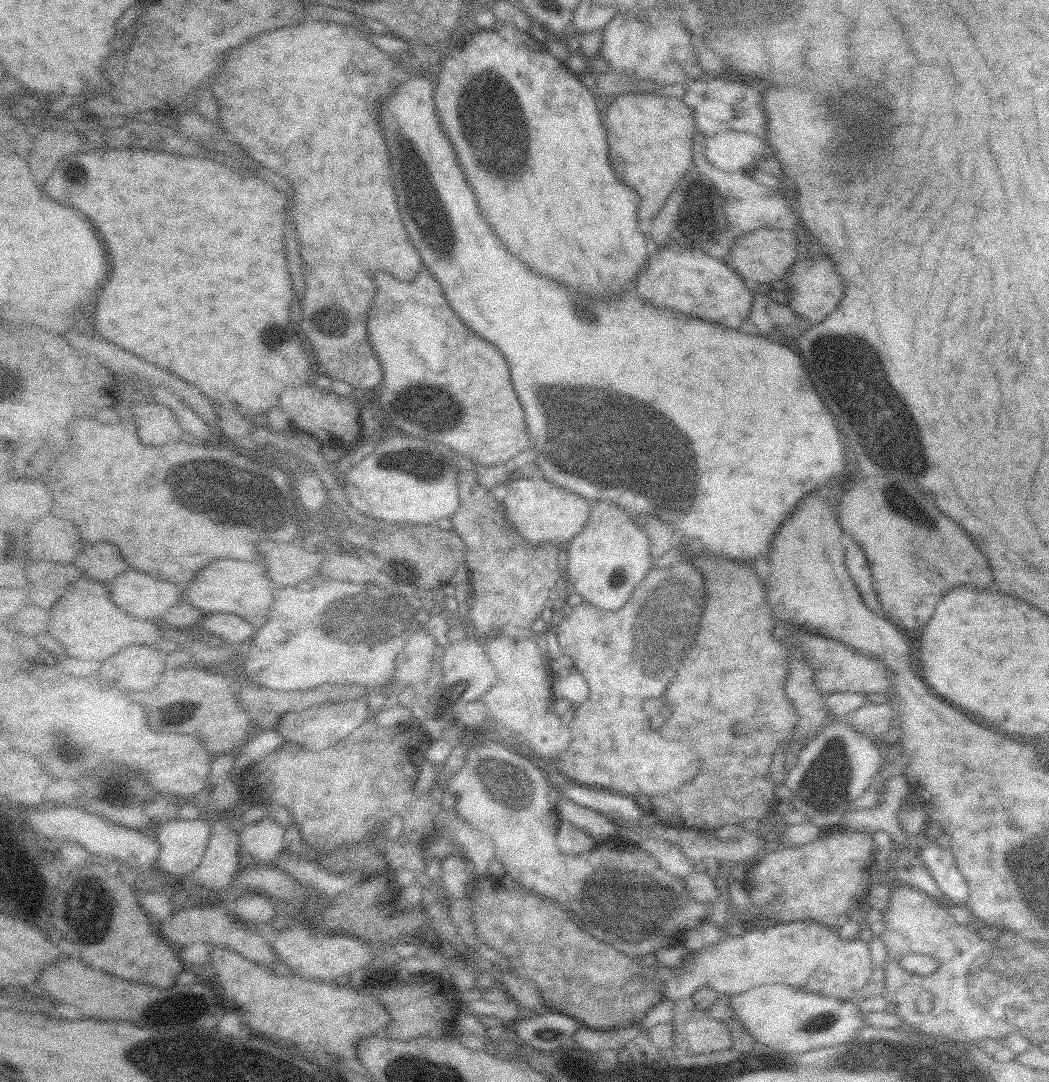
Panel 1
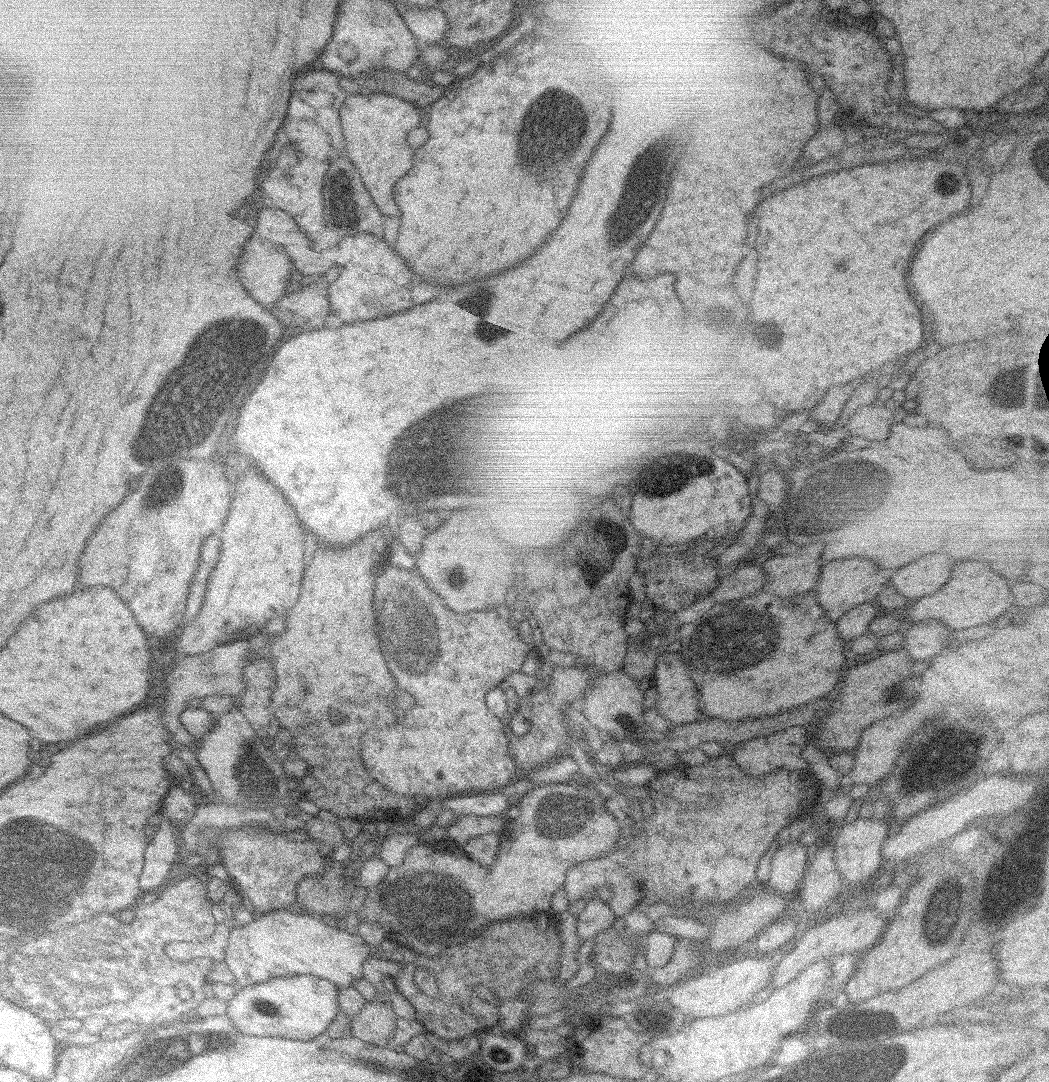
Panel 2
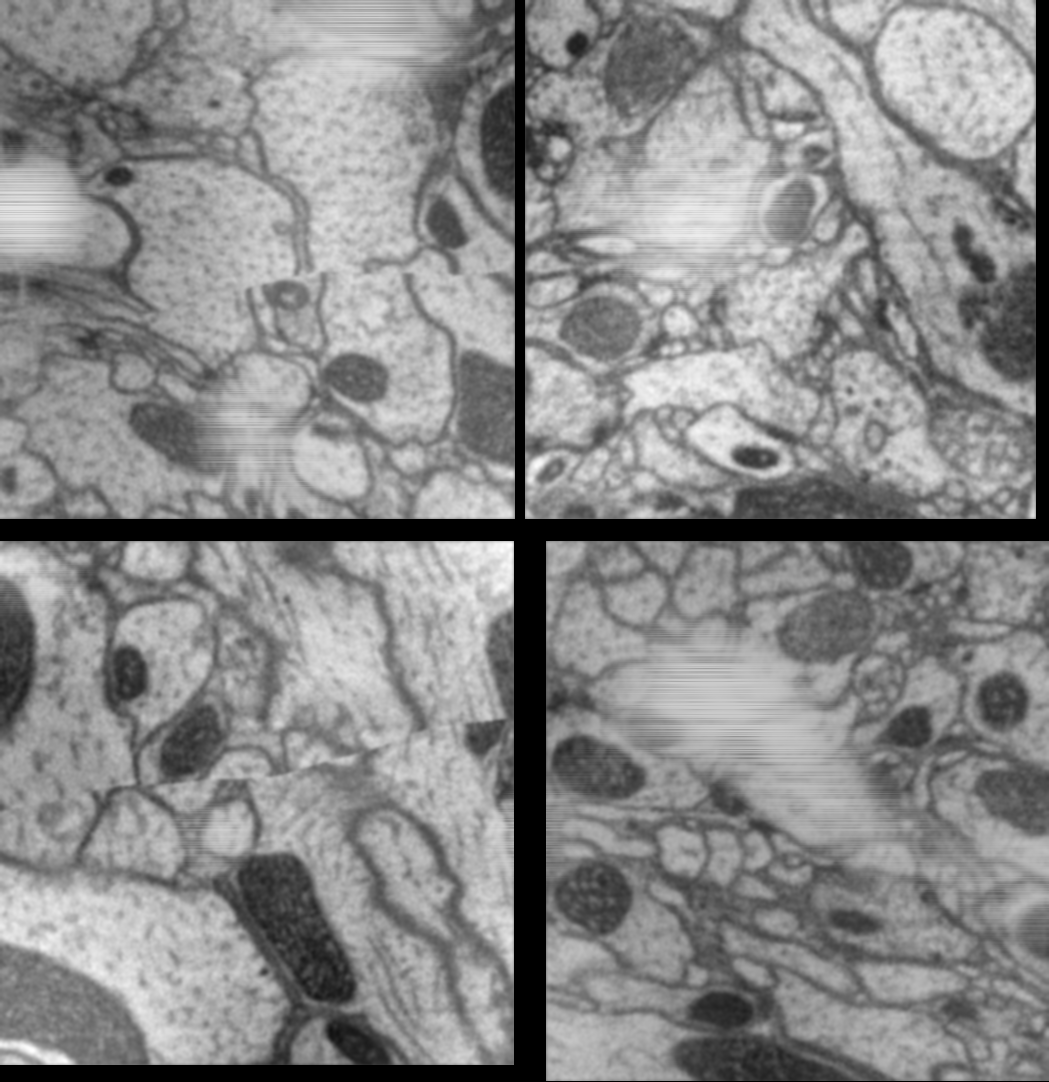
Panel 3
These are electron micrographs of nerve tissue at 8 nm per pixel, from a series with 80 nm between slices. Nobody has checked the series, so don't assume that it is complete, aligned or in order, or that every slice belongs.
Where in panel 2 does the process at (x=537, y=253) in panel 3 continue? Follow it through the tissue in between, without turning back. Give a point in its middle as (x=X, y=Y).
(x=465, y=828)

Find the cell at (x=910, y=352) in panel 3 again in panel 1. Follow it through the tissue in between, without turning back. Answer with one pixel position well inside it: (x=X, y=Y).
(x=939, y=862)

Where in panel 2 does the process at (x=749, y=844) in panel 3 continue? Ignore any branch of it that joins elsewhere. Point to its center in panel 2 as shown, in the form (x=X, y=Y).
(x=788, y=865)

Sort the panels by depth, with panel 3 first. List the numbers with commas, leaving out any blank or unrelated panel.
3, 1, 2

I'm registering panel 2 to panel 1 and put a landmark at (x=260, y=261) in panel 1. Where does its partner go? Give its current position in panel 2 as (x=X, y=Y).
(x=781, y=267)

